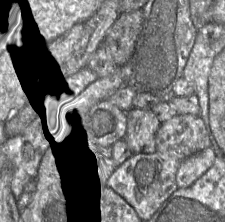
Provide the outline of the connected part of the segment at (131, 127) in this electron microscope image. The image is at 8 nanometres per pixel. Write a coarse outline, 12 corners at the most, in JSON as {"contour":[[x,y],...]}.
{"contour":[[151,109],[127,113],[125,142],[133,153],[157,152],[162,123]]}

